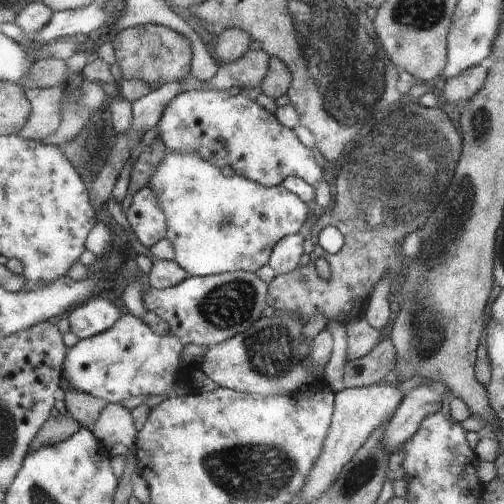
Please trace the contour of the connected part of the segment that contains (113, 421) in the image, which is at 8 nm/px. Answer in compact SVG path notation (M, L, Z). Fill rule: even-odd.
M109 403L100 420L92 426L95 435L110 448L124 444L129 451L137 451L138 428L134 424L132 409L121 403Z

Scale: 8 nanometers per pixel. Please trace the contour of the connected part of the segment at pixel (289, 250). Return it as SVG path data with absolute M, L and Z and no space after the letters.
M302 234L284 236L271 252L269 265L278 272L286 274L300 265L300 258L304 250L305 238Z

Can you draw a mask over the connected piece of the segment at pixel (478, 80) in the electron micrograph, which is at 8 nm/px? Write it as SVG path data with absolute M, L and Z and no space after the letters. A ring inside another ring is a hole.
M477 64L460 72L454 78L445 79L444 98L450 104L471 100L472 96L475 96L476 92L484 87L486 76L488 76L488 69Z

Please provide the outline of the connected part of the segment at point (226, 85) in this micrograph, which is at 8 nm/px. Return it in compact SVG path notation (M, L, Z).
M248 49L236 62L221 63L218 73L207 82L200 82L196 76L191 75L182 81L182 92L198 88L228 91L232 87L250 89L261 87L268 68L271 68L272 54L266 51Z

